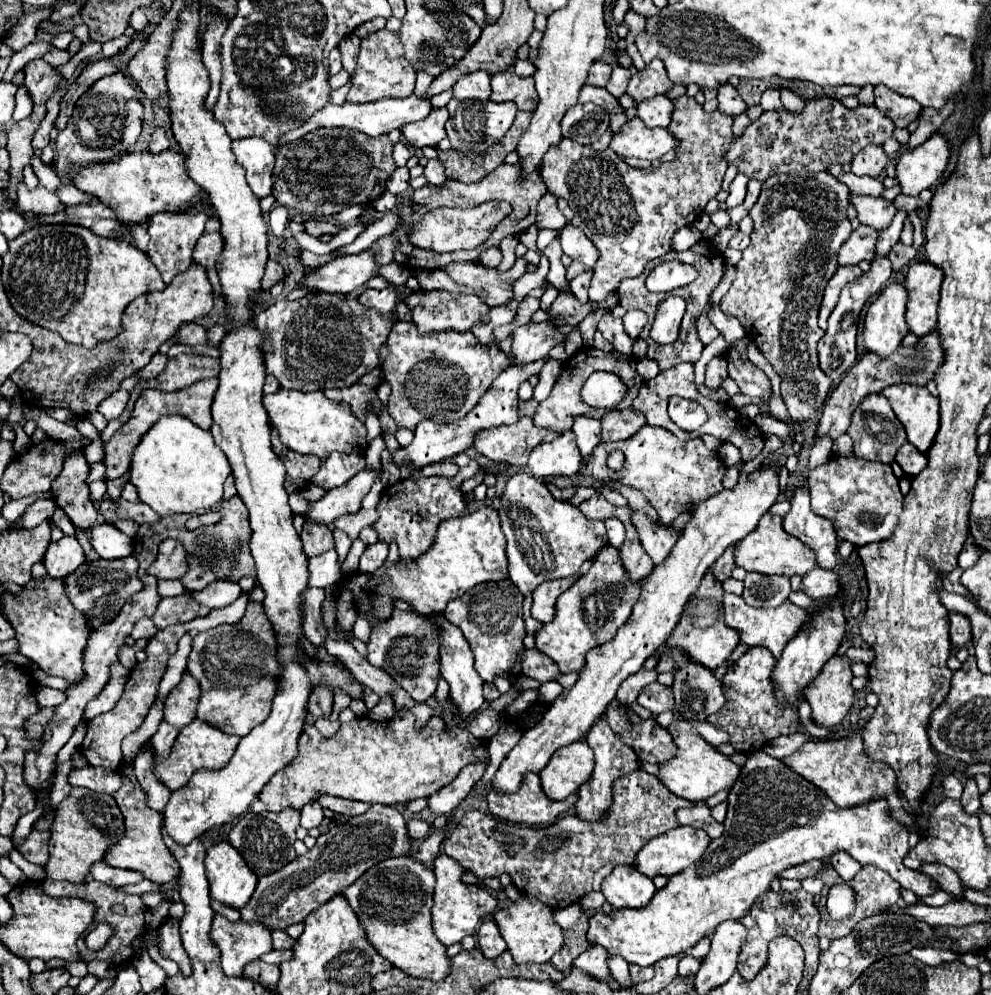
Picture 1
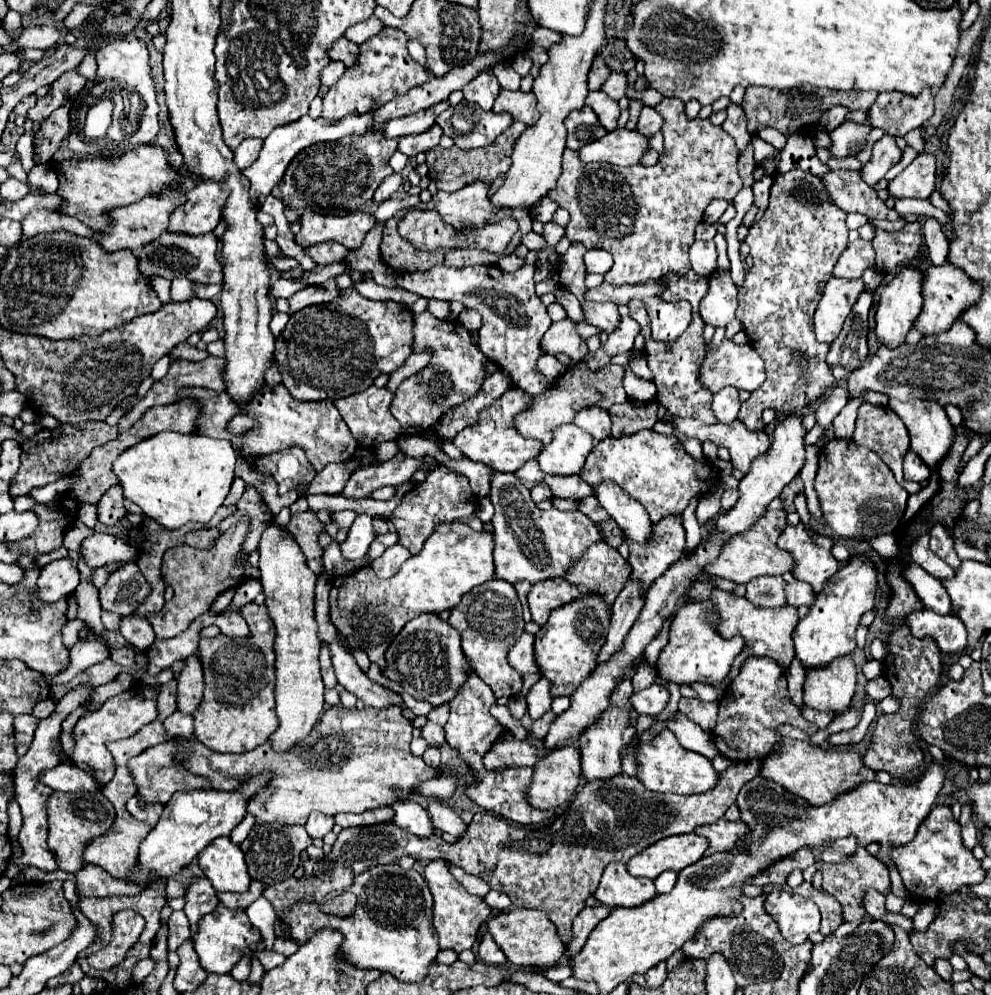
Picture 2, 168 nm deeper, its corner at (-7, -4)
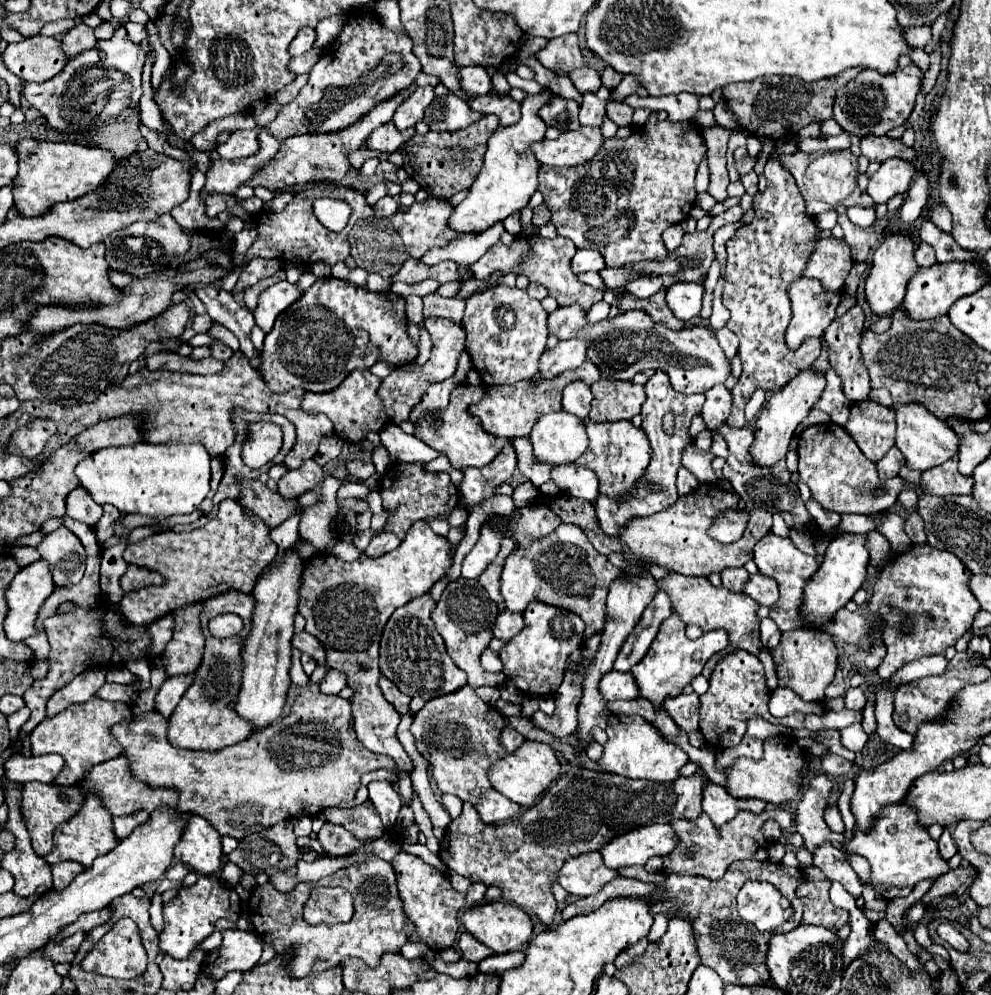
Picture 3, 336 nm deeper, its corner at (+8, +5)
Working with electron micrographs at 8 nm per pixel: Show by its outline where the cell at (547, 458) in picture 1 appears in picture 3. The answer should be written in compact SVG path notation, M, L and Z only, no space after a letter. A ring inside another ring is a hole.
M566 411L542 415L530 433L530 441L536 459L550 465L572 463L588 447L584 423Z

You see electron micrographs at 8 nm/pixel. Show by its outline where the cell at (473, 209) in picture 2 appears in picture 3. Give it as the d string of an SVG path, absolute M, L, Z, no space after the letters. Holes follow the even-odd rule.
M428 197L426 201L416 201L410 207L398 207L398 211L390 217L360 219L348 233L348 241L352 245L350 255L354 257L358 267L364 267L370 273L380 273L386 281L390 281L390 275L394 275L408 257L420 259L430 249L446 247L452 239L460 237L460 233L448 229L448 217L452 213L454 207L448 199Z

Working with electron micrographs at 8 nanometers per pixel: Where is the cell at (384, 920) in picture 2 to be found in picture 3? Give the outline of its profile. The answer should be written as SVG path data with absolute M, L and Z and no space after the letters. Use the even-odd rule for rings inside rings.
M368 857L362 863L356 863L352 867L336 871L330 877L314 881L314 885L344 887L352 893L354 915L348 923L306 923L302 917L304 885L308 887L308 883L298 883L292 891L282 893L274 885L266 883L264 887L258 885L250 895L250 919L254 921L256 933L262 935L264 941L270 941L276 953L282 953L286 947L294 949L294 957L288 965L292 977L306 977L310 973L332 969L340 965L344 957L358 957L374 969L376 965L380 965L380 957L384 953L398 953L414 933L412 921L404 917L404 901L400 901L396 871L392 869L392 863L380 857Z

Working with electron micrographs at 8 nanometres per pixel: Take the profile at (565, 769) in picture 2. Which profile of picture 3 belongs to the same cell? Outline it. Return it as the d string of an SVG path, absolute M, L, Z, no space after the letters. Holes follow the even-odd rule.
M524 741L520 749L516 749L512 755L504 755L500 761L496 761L490 771L488 779L492 787L508 797L514 803L520 805L534 805L536 799L540 797L542 791L548 789L548 785L560 775L560 761L556 757L556 751L548 743L538 743L538 741Z

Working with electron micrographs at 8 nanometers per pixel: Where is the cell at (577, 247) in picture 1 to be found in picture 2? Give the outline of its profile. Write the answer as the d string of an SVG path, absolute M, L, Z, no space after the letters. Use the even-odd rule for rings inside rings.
M589 250L585 254L585 266L587 266L587 272L593 272L593 274L605 274L611 270L613 266L613 258L609 252L603 252L603 250Z

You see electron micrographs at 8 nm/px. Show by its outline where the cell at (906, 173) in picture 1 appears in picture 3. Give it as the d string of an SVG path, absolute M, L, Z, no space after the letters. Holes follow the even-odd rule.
M888 159L880 165L880 169L870 177L868 195L874 203L886 203L896 193L906 193L914 179L914 163L906 159Z

